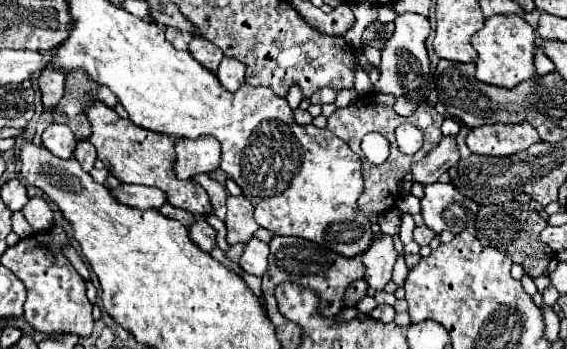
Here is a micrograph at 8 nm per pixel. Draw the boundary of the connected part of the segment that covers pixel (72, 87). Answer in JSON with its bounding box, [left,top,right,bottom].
[53,70,99,140]

